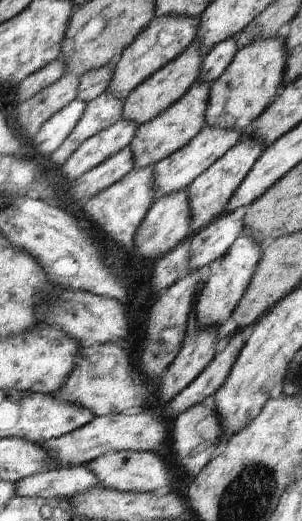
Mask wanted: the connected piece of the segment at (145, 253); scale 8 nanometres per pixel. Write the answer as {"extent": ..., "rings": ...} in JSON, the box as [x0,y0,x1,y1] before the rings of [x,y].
{"extent":[134,190,192,260],"rings":[[[186,190],[166,194],[154,200],[149,210],[143,217],[143,222],[137,227],[134,236],[134,250],[136,249],[143,258],[155,260],[173,250],[181,241],[192,234],[190,230],[190,208]]]}

